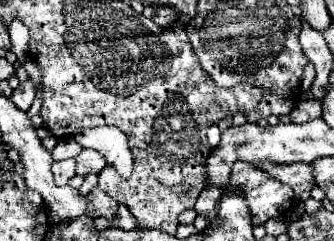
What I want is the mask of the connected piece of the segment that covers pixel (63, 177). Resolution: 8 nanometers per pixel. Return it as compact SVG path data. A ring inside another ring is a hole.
M75 160L53 162L51 170L53 170L53 176L55 176L55 184L57 184L57 186L63 186L63 184L67 184L69 178L75 176Z

